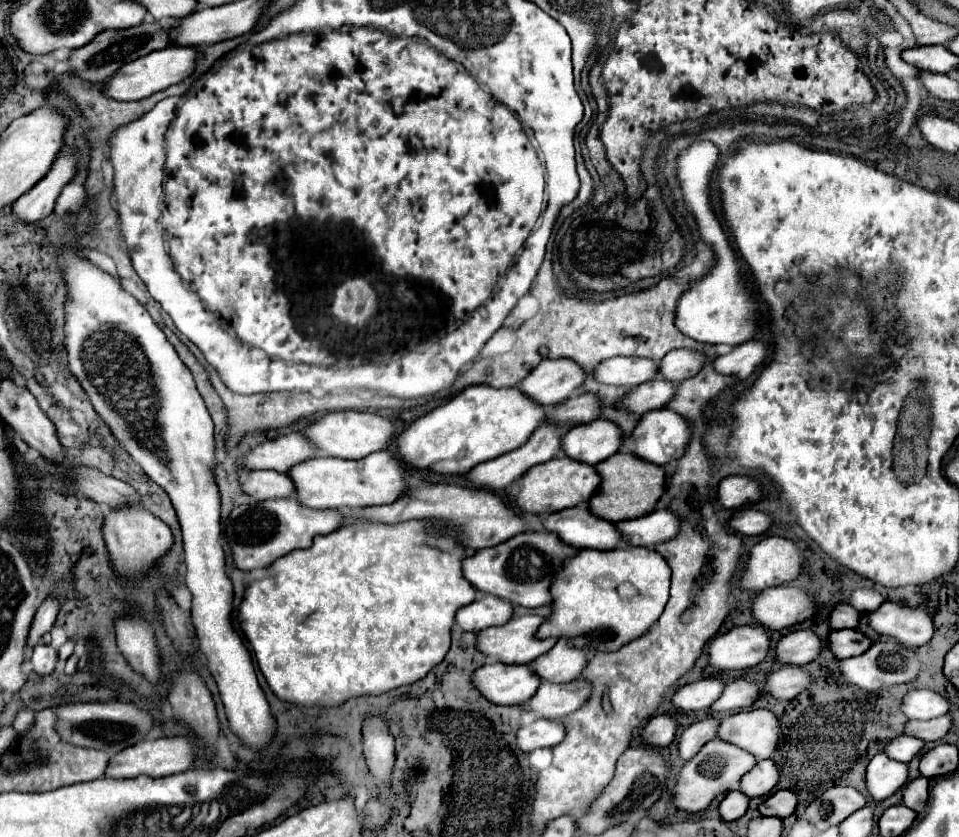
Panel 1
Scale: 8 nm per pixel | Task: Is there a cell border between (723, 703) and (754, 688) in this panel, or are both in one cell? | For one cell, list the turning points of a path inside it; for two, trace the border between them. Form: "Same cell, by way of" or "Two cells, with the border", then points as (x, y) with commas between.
Same cell, by way of (738, 695)

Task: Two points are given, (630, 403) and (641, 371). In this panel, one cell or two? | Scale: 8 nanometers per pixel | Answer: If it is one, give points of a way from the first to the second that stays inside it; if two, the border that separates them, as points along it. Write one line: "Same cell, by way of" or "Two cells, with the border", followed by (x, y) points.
Two cells, with the border (630, 389), (636, 388), (637, 386), (644, 384), (645, 382), (649, 382), (649, 380), (654, 380), (659, 376)

